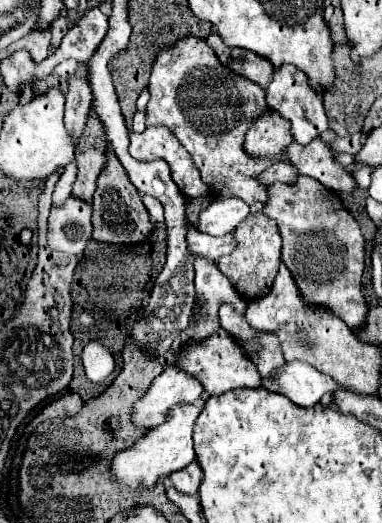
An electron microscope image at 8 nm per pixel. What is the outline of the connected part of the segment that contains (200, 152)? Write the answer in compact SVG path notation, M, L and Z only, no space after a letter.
M190 35L190 37L180 37L172 47L158 51L156 61L152 65L148 91L150 91L150 101L146 107L146 125L148 127L164 125L174 133L174 137L182 143L182 147L192 155L192 161L198 167L202 181L210 187L212 197L238 197L248 205L254 205L268 197L266 185L254 179L254 175L258 175L264 169L264 161L250 159L248 155L244 155L242 149L244 131L248 131L256 115L268 109L268 105L264 103L264 91L256 87L256 83L248 83L248 79L232 75L218 61L212 47L208 47L204 39L196 39Z

